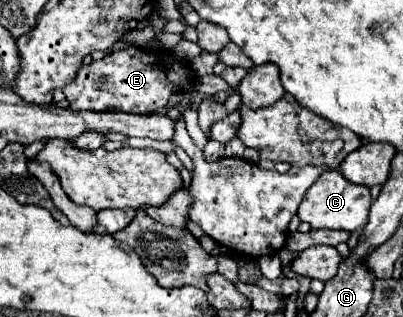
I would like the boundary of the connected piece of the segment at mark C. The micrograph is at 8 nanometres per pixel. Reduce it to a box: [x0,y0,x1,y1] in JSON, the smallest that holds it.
[298,170,372,232]

